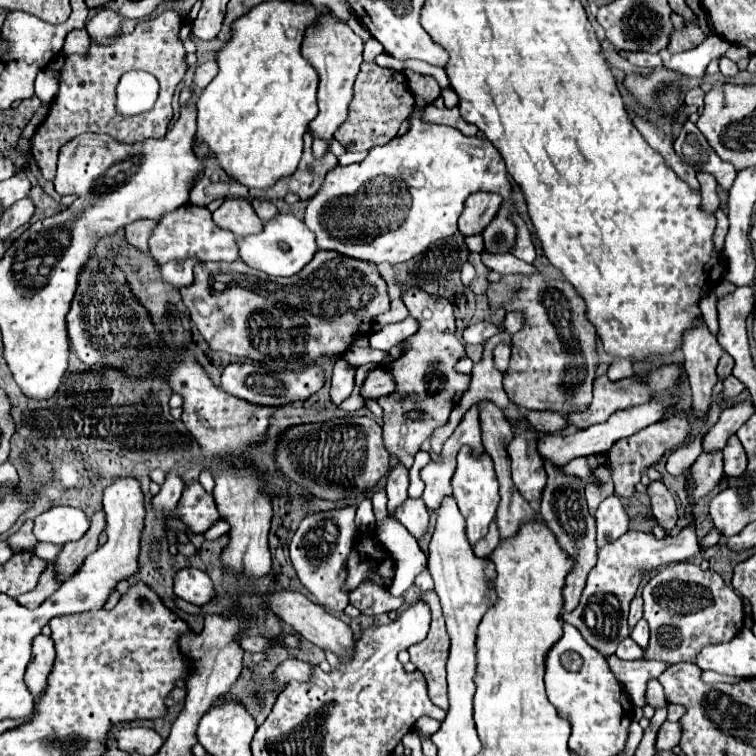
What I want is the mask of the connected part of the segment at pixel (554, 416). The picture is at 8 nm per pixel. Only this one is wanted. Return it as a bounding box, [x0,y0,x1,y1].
[524,411,568,433]

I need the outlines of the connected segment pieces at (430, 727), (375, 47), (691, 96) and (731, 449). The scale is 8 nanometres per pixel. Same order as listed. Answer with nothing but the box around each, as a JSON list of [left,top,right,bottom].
[[414,717,440,737],[363,37,385,61],[684,87,704,109],[722,435,748,477]]

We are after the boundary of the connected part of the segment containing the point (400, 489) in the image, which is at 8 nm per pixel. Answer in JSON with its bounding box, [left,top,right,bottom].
[386,465,408,517]

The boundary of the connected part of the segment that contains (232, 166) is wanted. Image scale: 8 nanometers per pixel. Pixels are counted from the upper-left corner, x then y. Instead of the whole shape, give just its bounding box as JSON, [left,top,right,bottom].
[196,1,318,189]

